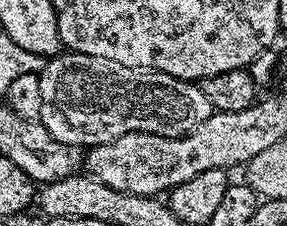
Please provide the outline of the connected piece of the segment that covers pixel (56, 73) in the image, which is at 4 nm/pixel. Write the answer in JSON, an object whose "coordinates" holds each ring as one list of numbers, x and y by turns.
{"coordinates":[[64,50,48,58,45,69,38,74,41,81,41,113,38,122,57,141,70,147,90,149,129,133,153,133,161,137,188,135,213,113,209,97,202,86,190,79,178,79,169,73,145,71,137,67,117,65,105,57,89,57,85,53]]}

